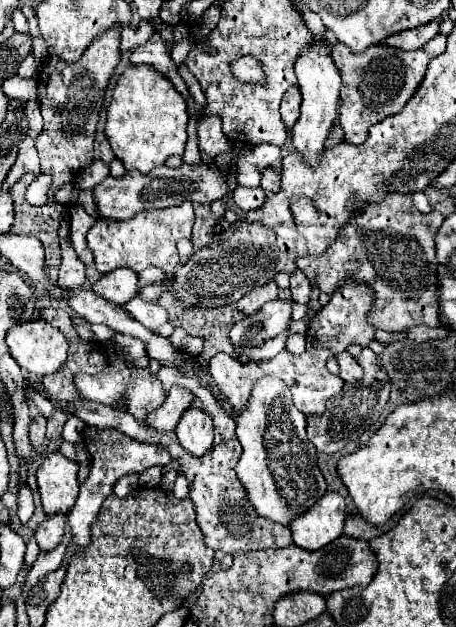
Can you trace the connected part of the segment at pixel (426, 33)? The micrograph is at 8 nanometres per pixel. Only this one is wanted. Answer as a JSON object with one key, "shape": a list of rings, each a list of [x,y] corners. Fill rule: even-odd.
{"shape":[[[440,20],[430,22],[430,26],[418,26],[414,30],[406,30],[406,32],[402,30],[402,34],[392,34],[382,44],[396,46],[402,50],[416,50],[416,48],[422,48],[430,38],[434,38],[438,34],[438,28],[440,28]]]}

